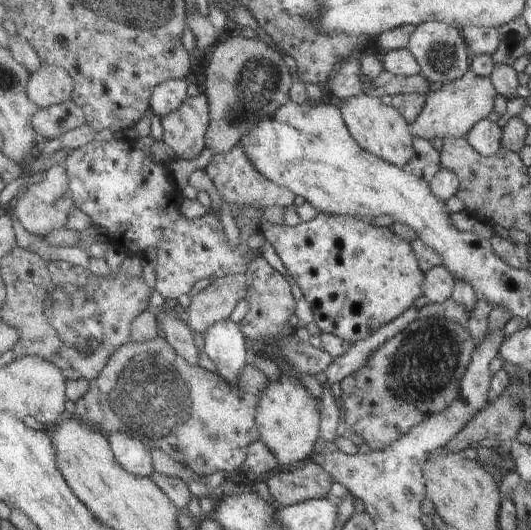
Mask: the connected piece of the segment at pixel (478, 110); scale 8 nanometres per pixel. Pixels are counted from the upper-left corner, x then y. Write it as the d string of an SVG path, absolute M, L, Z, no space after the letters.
M472 71L462 75L461 79L444 84L439 91L430 92L425 102L425 108L418 119L410 124L413 137L426 141L434 138L454 139L465 138L468 131L493 111L494 98L497 95L491 77L478 77Z

